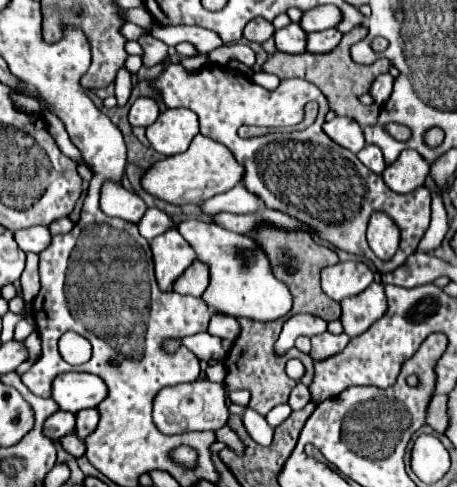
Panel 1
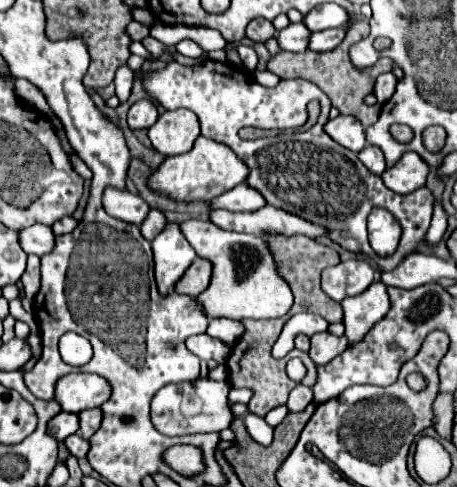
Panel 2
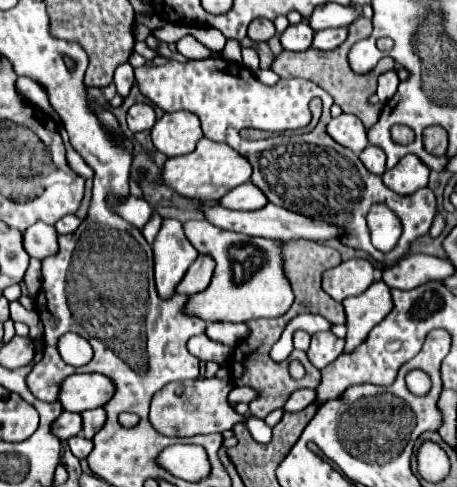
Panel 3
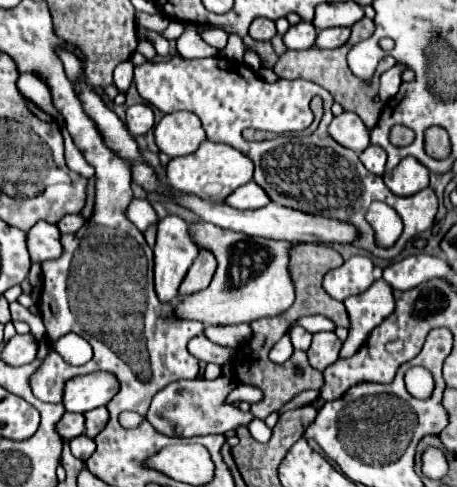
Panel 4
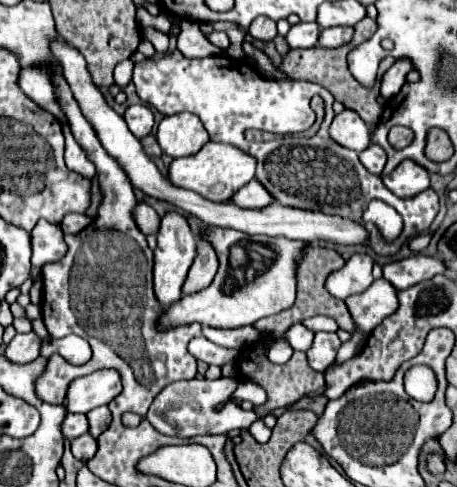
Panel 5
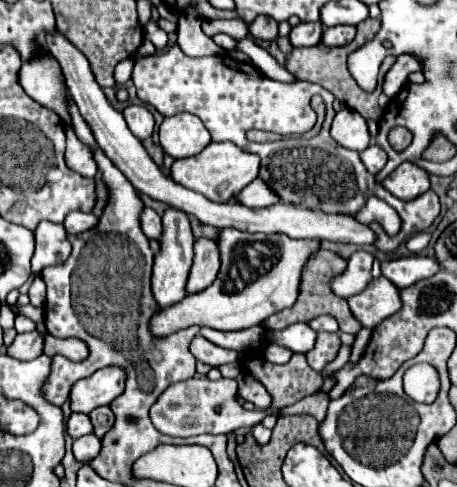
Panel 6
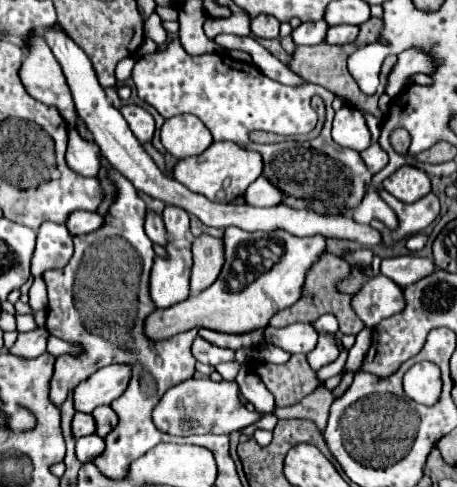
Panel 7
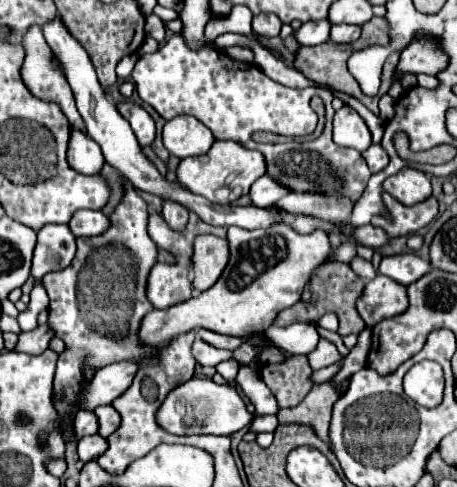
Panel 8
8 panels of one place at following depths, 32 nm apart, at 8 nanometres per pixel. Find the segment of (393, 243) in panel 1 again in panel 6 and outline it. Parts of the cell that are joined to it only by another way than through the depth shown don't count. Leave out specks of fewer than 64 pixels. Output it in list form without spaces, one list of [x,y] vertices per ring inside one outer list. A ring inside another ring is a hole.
[[[374,196],[366,200],[366,204],[364,204],[364,208],[358,212],[356,220],[358,220],[358,222],[364,222],[364,224],[368,224],[368,222],[378,222],[388,236],[396,236],[396,234],[400,232],[400,226],[402,226],[402,224],[400,224],[400,216],[398,216],[386,202],[382,202],[382,200],[374,198]]]

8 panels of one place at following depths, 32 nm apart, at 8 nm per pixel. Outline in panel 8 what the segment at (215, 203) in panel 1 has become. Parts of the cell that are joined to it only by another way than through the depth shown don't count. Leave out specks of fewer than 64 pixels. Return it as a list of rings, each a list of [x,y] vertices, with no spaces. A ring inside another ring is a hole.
[[[262,176],[260,180],[256,180],[256,184],[252,184],[248,198],[254,206],[274,206],[282,196],[286,196],[288,190],[280,184],[276,184],[270,176]]]

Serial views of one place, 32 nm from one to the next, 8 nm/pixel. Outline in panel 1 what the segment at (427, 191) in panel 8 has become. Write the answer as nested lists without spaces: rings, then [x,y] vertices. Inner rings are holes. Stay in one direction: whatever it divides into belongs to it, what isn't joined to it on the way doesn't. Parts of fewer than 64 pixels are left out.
[[[404,150],[398,160],[382,172],[386,186],[396,194],[408,194],[414,188],[422,186],[428,176],[428,162],[418,156],[418,152]]]

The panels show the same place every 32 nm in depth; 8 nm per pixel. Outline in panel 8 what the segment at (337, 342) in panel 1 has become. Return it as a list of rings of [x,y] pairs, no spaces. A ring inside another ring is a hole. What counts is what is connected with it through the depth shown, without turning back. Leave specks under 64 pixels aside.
[[[320,338],[316,350],[312,350],[312,352],[308,354],[308,362],[310,362],[312,370],[320,370],[320,368],[330,366],[330,364],[334,364],[334,362],[338,362],[338,360],[340,360],[338,348],[336,348],[330,340],[326,340],[326,338]]]

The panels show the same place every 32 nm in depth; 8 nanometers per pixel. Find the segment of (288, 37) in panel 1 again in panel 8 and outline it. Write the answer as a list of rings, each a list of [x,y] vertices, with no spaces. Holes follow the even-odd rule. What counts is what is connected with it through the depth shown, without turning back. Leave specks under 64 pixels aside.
[[[328,20],[306,22],[306,24],[302,24],[302,26],[294,32],[294,38],[296,38],[298,44],[314,46],[314,44],[326,42],[326,40],[328,40],[328,32],[330,32],[330,22],[328,22]]]

